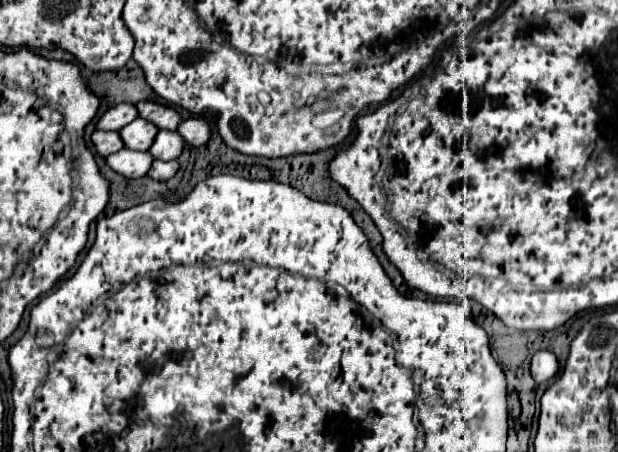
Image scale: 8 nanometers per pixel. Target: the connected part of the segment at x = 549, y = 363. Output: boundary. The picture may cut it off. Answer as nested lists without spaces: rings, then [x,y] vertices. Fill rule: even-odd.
[[[541,350],[531,360],[531,374],[533,374],[533,380],[537,384],[551,380],[557,374],[557,370],[559,370],[559,362],[557,362],[553,352]]]

